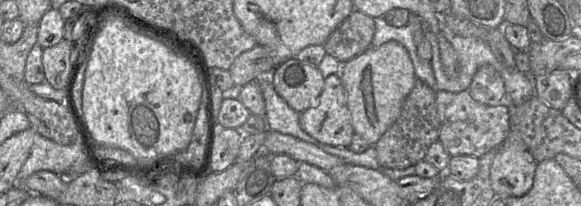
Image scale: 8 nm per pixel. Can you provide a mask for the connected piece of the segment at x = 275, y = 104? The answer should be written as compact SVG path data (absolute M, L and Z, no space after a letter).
M271 74L257 80L260 83L265 100L266 119L271 130L294 136L300 140L314 144L317 147L318 142L330 148L340 148L341 150L348 148L328 145L306 133L300 125L300 113L293 110L286 101L277 94L271 82Z

